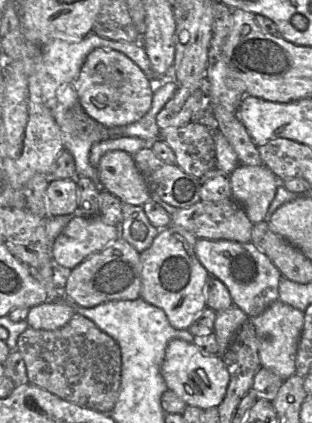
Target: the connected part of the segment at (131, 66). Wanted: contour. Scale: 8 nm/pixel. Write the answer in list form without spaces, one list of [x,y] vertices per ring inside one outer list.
[[[96,48],[87,55],[76,80],[79,105],[91,119],[107,128],[140,120],[151,107],[153,91],[153,81],[130,58],[103,48]]]

